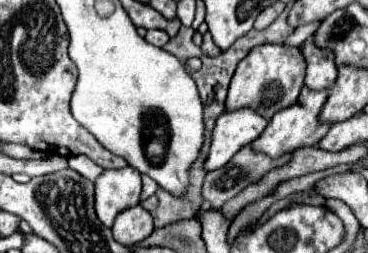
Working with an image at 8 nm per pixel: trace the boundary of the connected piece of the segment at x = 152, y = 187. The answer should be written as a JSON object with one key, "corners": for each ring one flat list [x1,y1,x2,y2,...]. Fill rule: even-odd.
{"corners":[[142,174,141,179,142,191,140,195,140,202,152,196,158,189,158,184,156,184,156,182,154,182,154,180,152,180,149,176]]}

